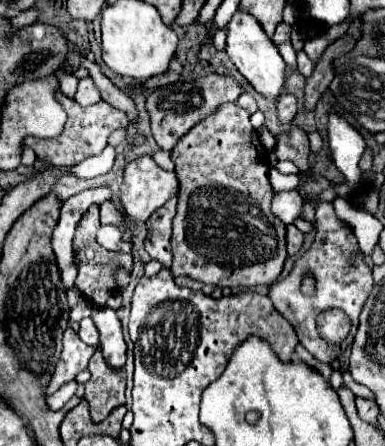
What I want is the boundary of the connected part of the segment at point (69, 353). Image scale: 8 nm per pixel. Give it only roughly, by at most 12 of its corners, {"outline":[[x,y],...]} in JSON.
{"outline":[[72,328],[64,332],[64,350],[46,394],[86,370],[94,346]]}

